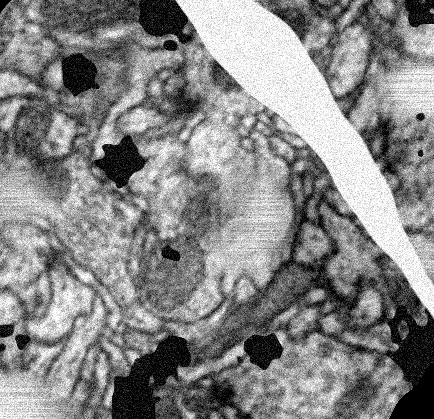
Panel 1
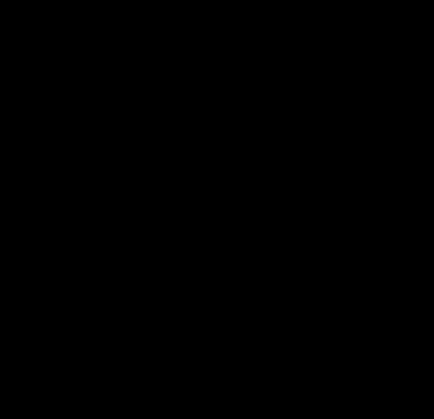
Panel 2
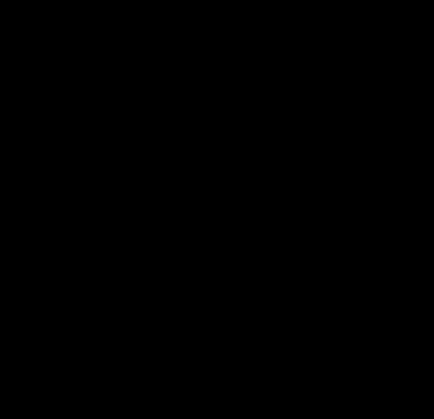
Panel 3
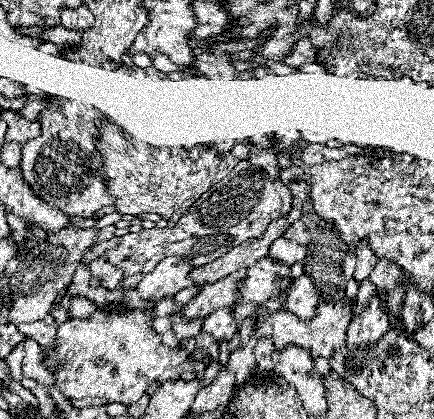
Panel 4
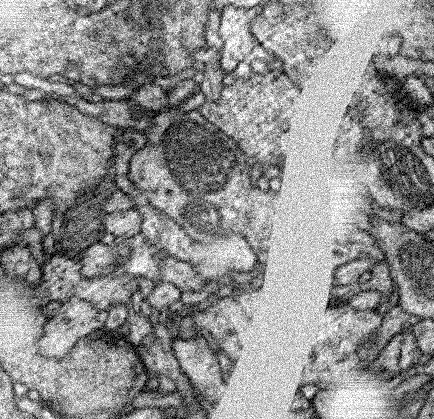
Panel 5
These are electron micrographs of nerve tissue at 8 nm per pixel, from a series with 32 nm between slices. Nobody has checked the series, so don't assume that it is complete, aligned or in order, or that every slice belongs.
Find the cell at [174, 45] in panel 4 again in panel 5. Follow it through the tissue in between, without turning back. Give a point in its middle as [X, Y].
[235, 27]

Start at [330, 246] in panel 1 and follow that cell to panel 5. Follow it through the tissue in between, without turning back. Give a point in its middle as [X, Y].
[97, 260]

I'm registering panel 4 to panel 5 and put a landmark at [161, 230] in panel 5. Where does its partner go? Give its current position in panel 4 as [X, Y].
[245, 255]

